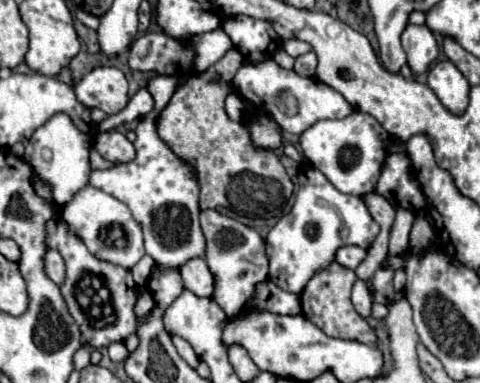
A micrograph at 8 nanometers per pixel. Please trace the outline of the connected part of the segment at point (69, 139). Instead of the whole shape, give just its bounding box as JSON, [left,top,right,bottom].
[24,112,92,206]

